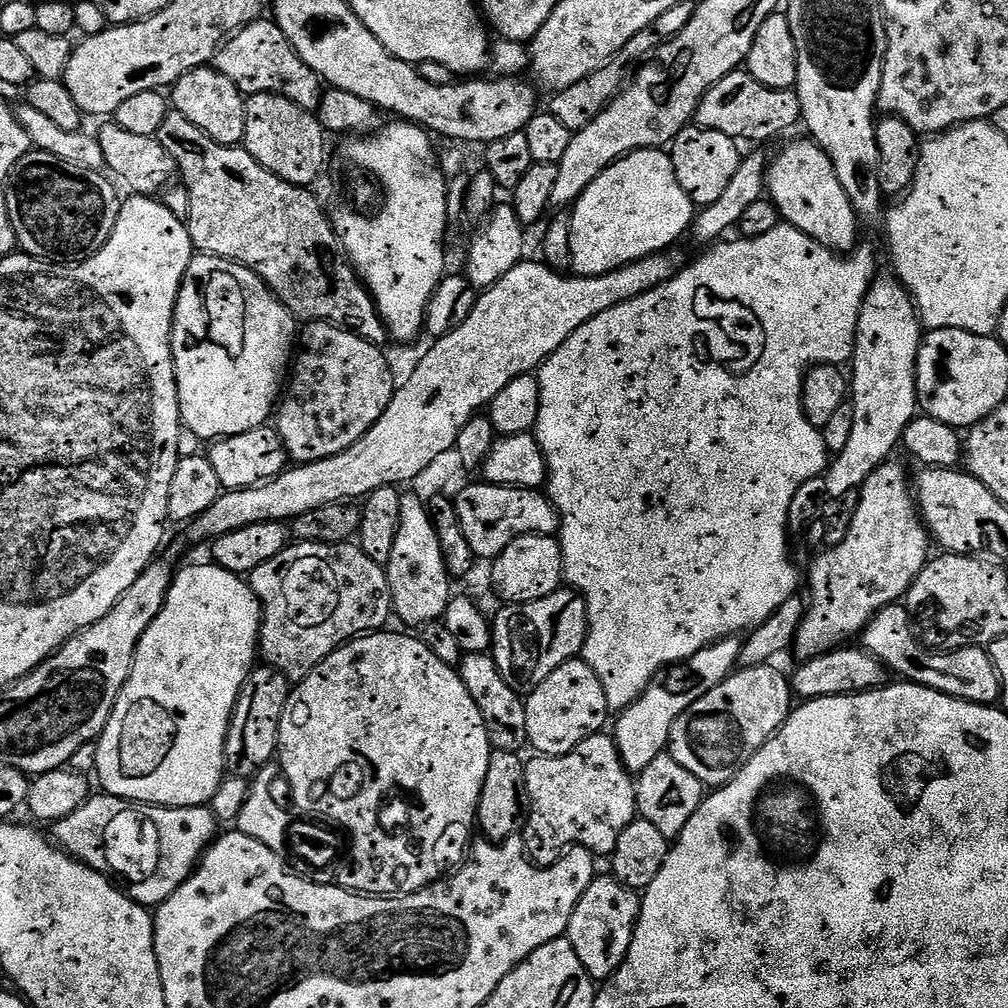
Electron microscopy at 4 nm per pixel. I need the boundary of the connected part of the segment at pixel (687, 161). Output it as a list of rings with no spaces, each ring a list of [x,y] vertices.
[[[689,126],[676,135],[676,139],[670,145],[674,174],[678,178],[678,186],[686,190],[693,205],[713,204],[718,202],[721,194],[726,194],[726,186],[730,186],[730,178],[738,174],[738,166],[742,159],[739,146],[741,147],[733,137],[718,134],[718,130],[699,126]]]

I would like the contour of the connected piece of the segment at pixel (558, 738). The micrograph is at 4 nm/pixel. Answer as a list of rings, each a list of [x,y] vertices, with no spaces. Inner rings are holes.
[[[577,658],[558,666],[546,682],[527,693],[526,734],[533,753],[541,756],[570,754],[586,738],[603,733],[604,723],[610,720],[610,709],[606,702],[606,690],[598,682],[598,674],[583,658]]]

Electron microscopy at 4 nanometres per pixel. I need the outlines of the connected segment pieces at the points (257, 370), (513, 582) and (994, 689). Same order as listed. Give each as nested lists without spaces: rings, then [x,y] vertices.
[[[193,255],[184,280],[180,283],[180,293],[176,299],[176,313],[172,319],[172,356],[176,360],[176,385],[178,386],[180,419],[183,427],[192,430],[202,442],[215,442],[223,440],[225,436],[246,434],[246,430],[265,427],[278,404],[276,388],[285,387],[286,373],[289,371],[297,340],[298,321],[296,317],[290,314],[288,307],[246,266],[235,264],[232,260],[223,260],[217,256]]]
[[[519,536],[491,561],[492,588],[504,604],[525,604],[554,594],[565,583],[564,559],[556,536]]]
[[[897,602],[884,608],[864,628],[864,651],[883,662],[889,673],[896,675],[897,672],[900,675],[897,677],[921,684],[924,688],[933,688],[959,700],[989,706],[995,705],[1001,699],[1000,675],[983,647],[960,646],[964,648],[958,649],[953,656],[931,656],[920,649],[912,624],[914,625],[913,617],[908,615],[907,607],[903,603]]]

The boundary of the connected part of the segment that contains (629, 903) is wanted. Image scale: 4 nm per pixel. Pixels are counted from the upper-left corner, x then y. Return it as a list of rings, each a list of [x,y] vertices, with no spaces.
[[[608,874],[596,877],[579,900],[568,924],[566,939],[574,946],[574,954],[582,958],[582,966],[586,966],[593,980],[606,982],[622,966],[639,920],[640,901],[633,889]]]

